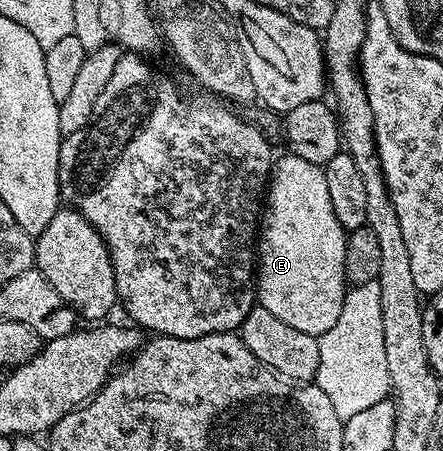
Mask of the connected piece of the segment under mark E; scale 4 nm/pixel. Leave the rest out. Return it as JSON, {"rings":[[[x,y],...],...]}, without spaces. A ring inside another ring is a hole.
{"rings":[[[292,153],[274,162],[267,184],[267,206],[259,223],[259,238],[255,243],[255,295],[267,313],[275,313],[279,321],[299,329],[299,333],[321,335],[335,325],[343,309],[347,292],[345,278],[346,230],[331,209],[325,172],[318,164],[303,161]]]}

